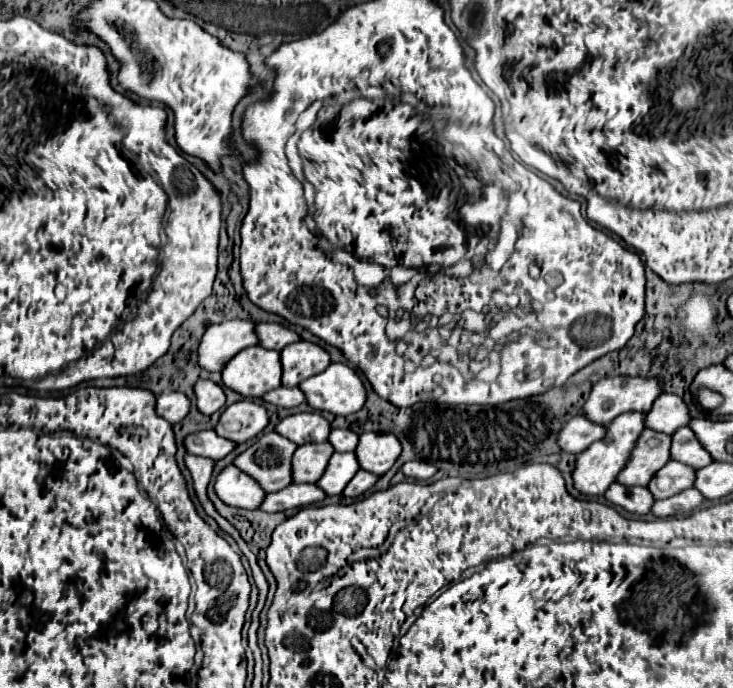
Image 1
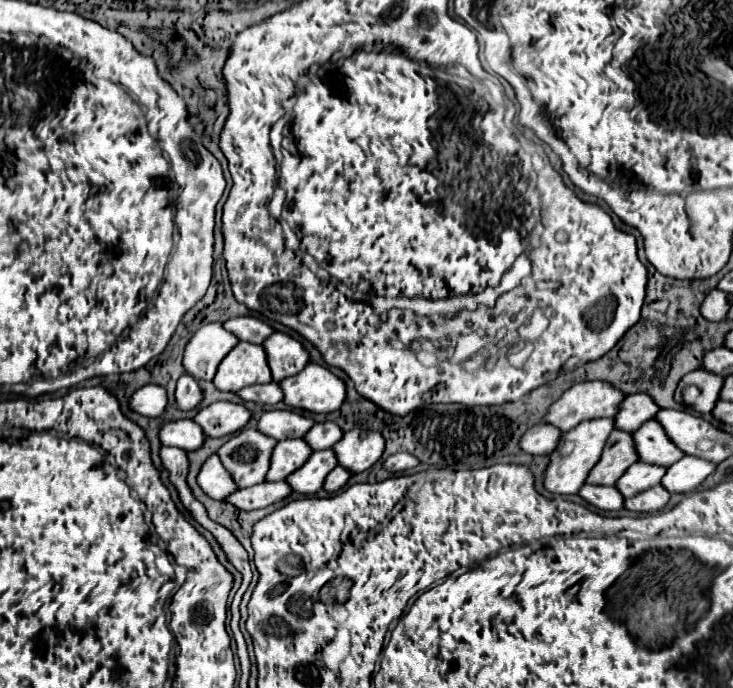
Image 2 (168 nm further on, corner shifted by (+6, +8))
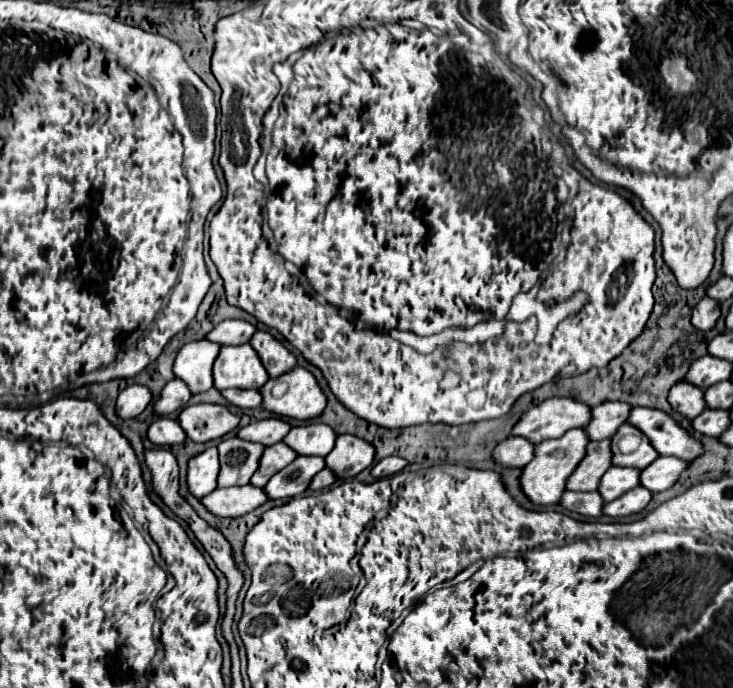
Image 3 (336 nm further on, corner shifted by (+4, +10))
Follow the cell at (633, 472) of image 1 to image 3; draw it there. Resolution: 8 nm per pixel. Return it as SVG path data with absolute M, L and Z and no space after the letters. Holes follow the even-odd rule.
M609 440L589 442L585 458L579 462L575 472L567 478L565 488L573 492L593 492L599 486L601 476L609 470Z

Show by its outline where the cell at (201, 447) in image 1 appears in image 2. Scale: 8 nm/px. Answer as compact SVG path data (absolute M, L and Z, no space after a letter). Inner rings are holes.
M177 420L177 422L167 422L161 432L159 432L161 444L163 446L177 446L183 450L199 450L205 442L205 432L195 424L193 420Z

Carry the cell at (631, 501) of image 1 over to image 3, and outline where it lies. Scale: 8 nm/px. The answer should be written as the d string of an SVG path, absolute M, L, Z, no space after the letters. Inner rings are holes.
M569 490L563 492L559 504L567 508L569 512L577 512L581 516L589 518L599 518L603 514L603 500L597 492L581 492L581 494L571 494Z

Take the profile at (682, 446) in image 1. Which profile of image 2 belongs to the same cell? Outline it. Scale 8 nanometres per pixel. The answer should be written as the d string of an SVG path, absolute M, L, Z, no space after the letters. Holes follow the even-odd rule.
M657 420L643 424L643 428L633 432L633 436L635 436L635 446L639 450L641 462L671 466L685 456L683 450L667 436L663 426L657 424Z

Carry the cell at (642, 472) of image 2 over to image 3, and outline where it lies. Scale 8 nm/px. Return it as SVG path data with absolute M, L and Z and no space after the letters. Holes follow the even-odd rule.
M613 466L601 476L597 492L601 494L603 502L611 502L635 486L639 486L639 470Z

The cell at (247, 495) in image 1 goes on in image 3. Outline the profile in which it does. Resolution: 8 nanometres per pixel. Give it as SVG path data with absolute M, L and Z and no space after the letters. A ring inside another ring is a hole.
M207 448L201 454L189 458L187 462L187 486L195 498L203 498L205 494L217 488L219 460L217 448Z

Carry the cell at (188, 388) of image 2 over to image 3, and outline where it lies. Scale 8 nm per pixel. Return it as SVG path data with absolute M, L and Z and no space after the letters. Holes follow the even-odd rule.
M171 380L165 384L165 388L161 390L161 396L153 402L153 412L157 416L167 416L175 410L181 410L187 406L187 400L191 398L189 388L181 382L181 380Z

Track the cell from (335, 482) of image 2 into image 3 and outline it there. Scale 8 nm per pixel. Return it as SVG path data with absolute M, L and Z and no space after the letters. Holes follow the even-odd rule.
M323 468L321 472L317 472L317 474L313 476L313 480L311 480L311 484L309 484L309 490L323 490L323 488L335 484L335 480L337 480L335 474L333 474L331 470Z

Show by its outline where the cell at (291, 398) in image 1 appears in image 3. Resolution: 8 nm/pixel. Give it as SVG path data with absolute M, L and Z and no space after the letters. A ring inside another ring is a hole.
M223 390L221 396L237 408L257 408L261 404L259 390Z

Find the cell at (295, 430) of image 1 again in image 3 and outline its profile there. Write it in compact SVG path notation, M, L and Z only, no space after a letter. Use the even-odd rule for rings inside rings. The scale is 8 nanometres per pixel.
M267 418L267 420L253 420L249 426L241 428L237 436L247 442L259 442L263 446L271 446L283 440L283 436L291 430L291 426L279 418Z

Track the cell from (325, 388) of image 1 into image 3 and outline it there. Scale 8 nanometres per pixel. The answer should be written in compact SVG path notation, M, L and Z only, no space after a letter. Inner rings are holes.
M295 366L289 374L267 380L267 384L259 388L259 392L263 396L261 406L267 412L273 412L277 416L287 416L293 420L317 418L327 402L325 394L315 382L315 376L309 370L299 366ZM277 382L287 384L287 392L279 398L271 396L271 386L275 386Z

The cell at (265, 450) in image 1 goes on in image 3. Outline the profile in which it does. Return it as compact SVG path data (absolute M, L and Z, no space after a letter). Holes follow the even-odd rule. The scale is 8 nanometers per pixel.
M233 436L223 440L217 448L221 464L217 488L249 484L253 472L257 470L263 446L257 446L255 442L241 442L241 438Z

